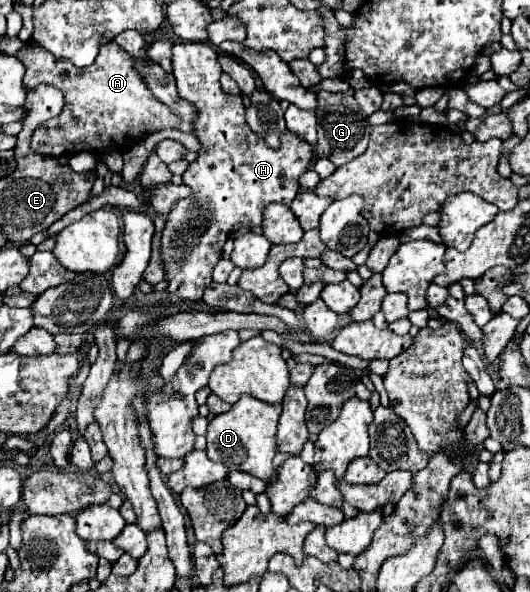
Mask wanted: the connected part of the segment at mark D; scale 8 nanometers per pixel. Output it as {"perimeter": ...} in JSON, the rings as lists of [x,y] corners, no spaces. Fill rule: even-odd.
{"perimeter":[[[243,395],[227,413],[217,415],[207,427],[207,455],[211,461],[219,461],[229,469],[245,471],[263,481],[271,481],[275,475],[273,457],[277,453],[277,421],[281,405],[265,405],[263,401]]]}

